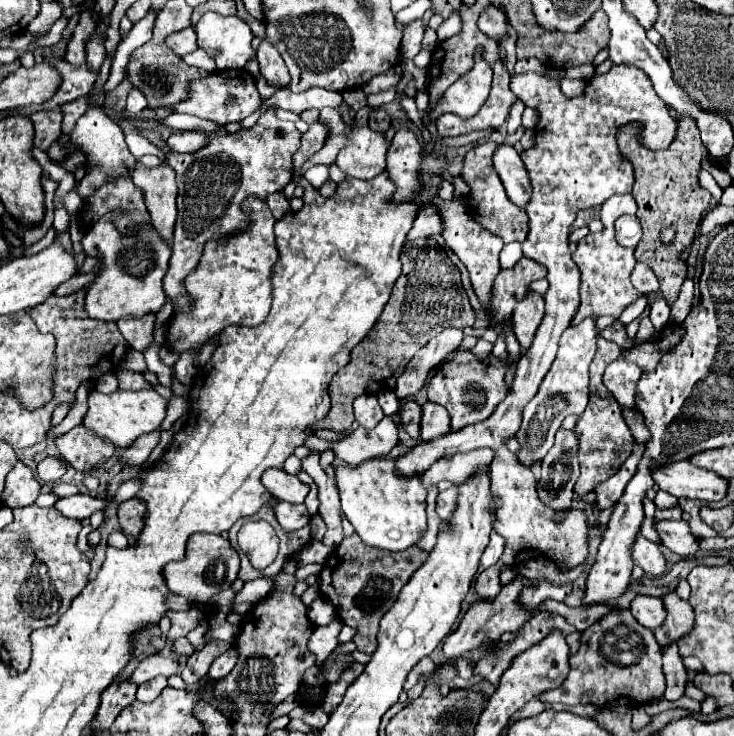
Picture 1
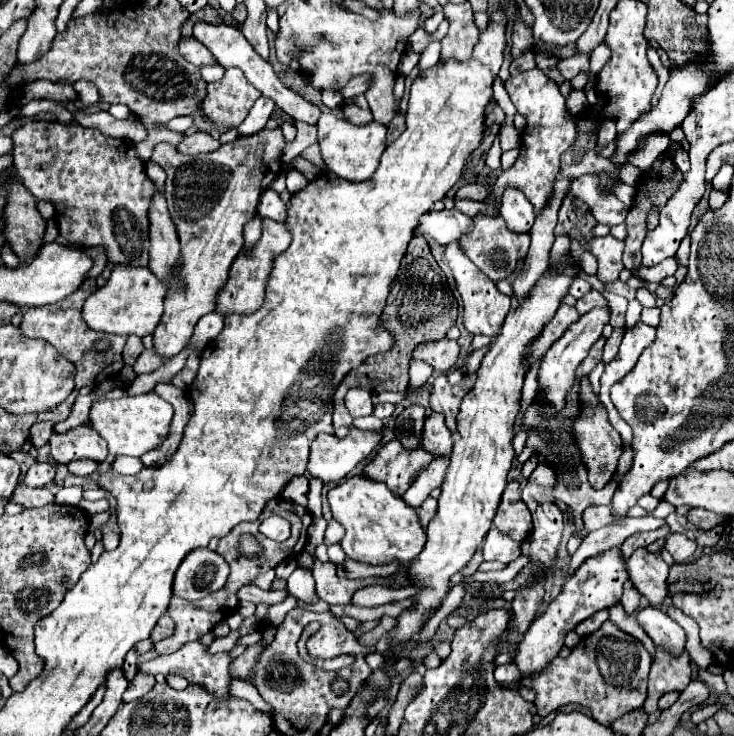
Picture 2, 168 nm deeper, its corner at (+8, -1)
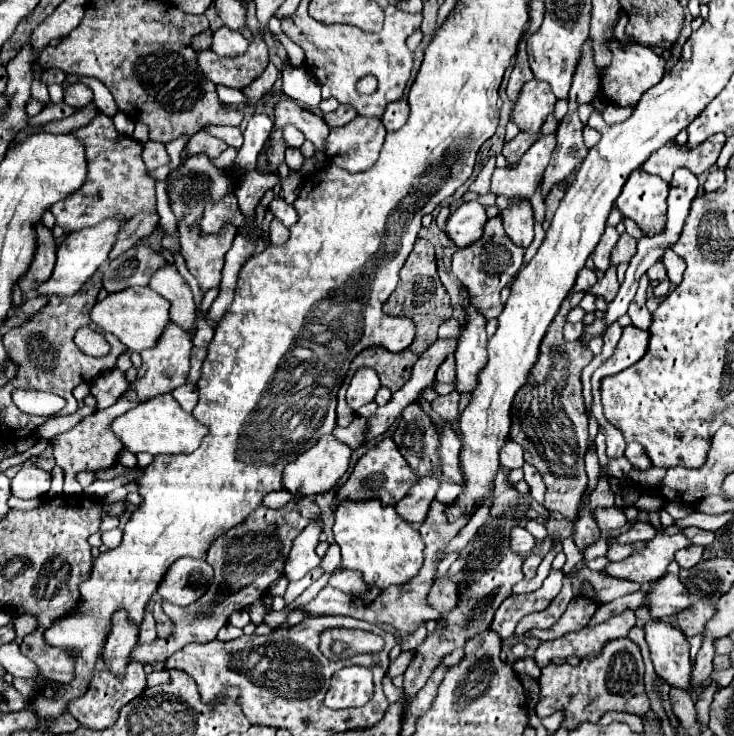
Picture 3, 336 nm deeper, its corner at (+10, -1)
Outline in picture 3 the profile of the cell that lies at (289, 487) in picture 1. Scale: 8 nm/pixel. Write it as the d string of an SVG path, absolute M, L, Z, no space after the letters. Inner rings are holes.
M318 524L306 526L306 530L292 542L292 550L288 554L288 564L284 572L288 580L300 580L320 564L320 558L314 552L314 548L318 546L318 534L320 534Z

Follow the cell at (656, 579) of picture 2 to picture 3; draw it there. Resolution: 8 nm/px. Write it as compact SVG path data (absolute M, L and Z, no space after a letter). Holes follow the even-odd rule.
M666 574L664 580L652 582L648 586L648 592L652 592L652 596L648 598L652 600L652 604L648 604L648 610L658 620L680 614L682 610L688 610L692 606L690 592L674 574Z

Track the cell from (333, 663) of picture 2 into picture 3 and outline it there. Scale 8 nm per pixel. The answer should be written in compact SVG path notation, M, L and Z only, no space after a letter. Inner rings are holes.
M325 630L320 635L320 651L330 660L338 659L331 651L335 641L347 644L347 651L344 651L340 658L348 658L364 652L378 652L384 646L384 640L380 636L374 636L364 630Z

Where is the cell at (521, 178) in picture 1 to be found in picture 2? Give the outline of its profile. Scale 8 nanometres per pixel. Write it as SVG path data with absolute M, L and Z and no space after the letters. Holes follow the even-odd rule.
M506 188L500 200L500 214L514 232L528 232L534 224L534 210L518 188Z

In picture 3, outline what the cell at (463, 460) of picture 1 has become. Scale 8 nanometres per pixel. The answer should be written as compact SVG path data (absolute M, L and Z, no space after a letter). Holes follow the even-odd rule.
M428 476L424 480L418 480L408 494L396 504L396 512L400 514L402 520L406 520L408 524L422 524L424 516L430 510L432 500L436 498L440 480L436 480L434 476Z

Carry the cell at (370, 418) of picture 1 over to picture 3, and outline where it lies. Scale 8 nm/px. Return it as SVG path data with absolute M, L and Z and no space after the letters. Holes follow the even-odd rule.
M360 368L350 382L348 394L346 394L346 402L352 410L368 404L374 400L376 392L380 388L380 378L372 368Z

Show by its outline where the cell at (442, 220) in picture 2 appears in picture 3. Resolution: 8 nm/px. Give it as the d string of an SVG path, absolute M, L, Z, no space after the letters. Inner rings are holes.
M478 200L464 202L448 218L448 224L446 224L448 238L458 248L466 248L472 242L476 242L476 240L482 238L482 230L484 230L486 220L488 220L486 206L482 206Z

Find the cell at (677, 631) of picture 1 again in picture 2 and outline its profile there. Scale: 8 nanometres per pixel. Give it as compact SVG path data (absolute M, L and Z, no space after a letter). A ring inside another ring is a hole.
M656 646L656 654L652 660L652 670L648 678L648 698L644 710L650 714L656 710L656 702L664 692L682 692L692 680L690 656L684 650L682 654L672 654L666 648Z

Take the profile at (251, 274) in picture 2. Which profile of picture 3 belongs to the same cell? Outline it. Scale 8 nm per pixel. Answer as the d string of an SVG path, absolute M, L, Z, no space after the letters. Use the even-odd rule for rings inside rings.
M274 218L270 224L270 242L278 246L278 244L284 244L286 240L288 240L288 228Z

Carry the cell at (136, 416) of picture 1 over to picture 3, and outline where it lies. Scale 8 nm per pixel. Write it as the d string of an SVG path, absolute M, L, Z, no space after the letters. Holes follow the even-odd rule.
M160 394L138 404L136 408L118 416L112 424L112 430L130 452L148 452L152 456L194 452L200 446L202 438L208 434L208 428L200 424L192 414L184 412L172 394Z

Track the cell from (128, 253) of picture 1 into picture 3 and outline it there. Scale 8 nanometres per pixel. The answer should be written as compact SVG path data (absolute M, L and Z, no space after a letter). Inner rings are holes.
M128 288L124 292L106 296L102 302L96 302L90 316L92 322L104 332L114 334L130 352L142 352L154 348L166 326L170 324L170 304L162 296L156 296L150 288Z

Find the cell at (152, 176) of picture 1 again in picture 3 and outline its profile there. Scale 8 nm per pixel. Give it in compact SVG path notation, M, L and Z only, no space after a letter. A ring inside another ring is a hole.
M166 264L164 268L160 268L160 272L156 272L156 276L152 276L150 288L172 304L172 308L170 308L172 322L178 324L182 330L186 330L194 338L194 330L196 330L194 302L192 302L190 286L178 274L176 266Z

